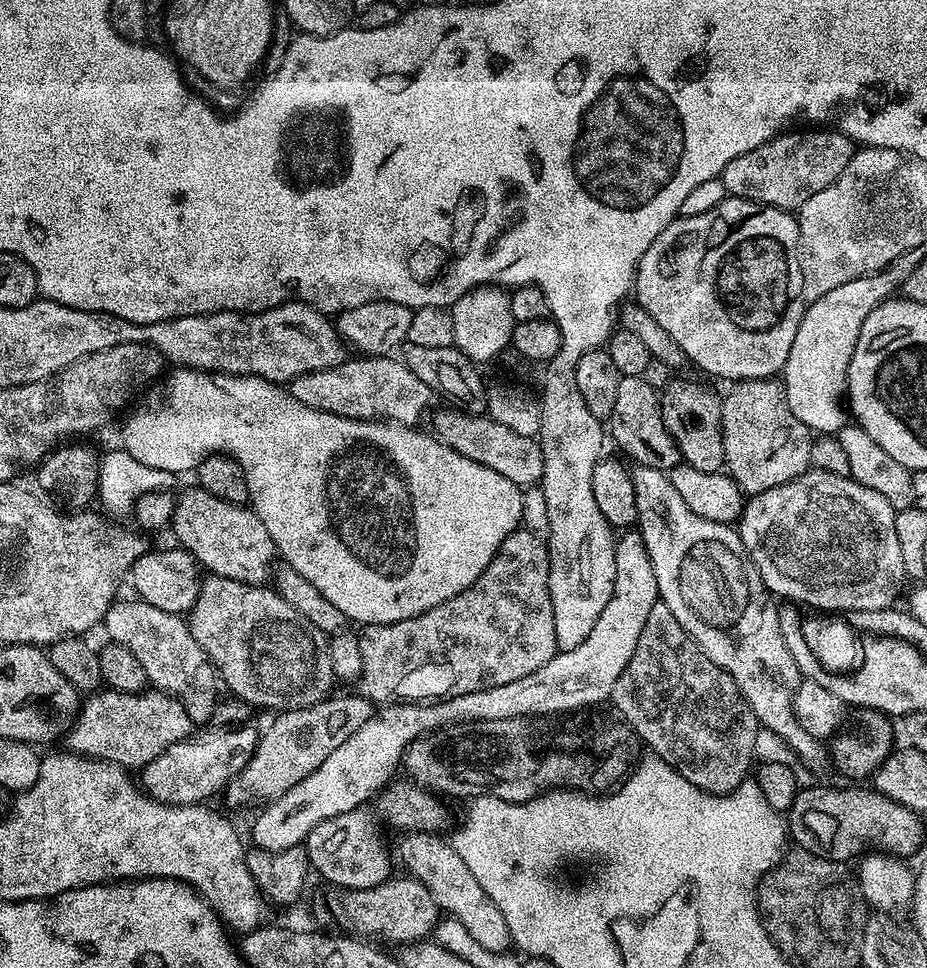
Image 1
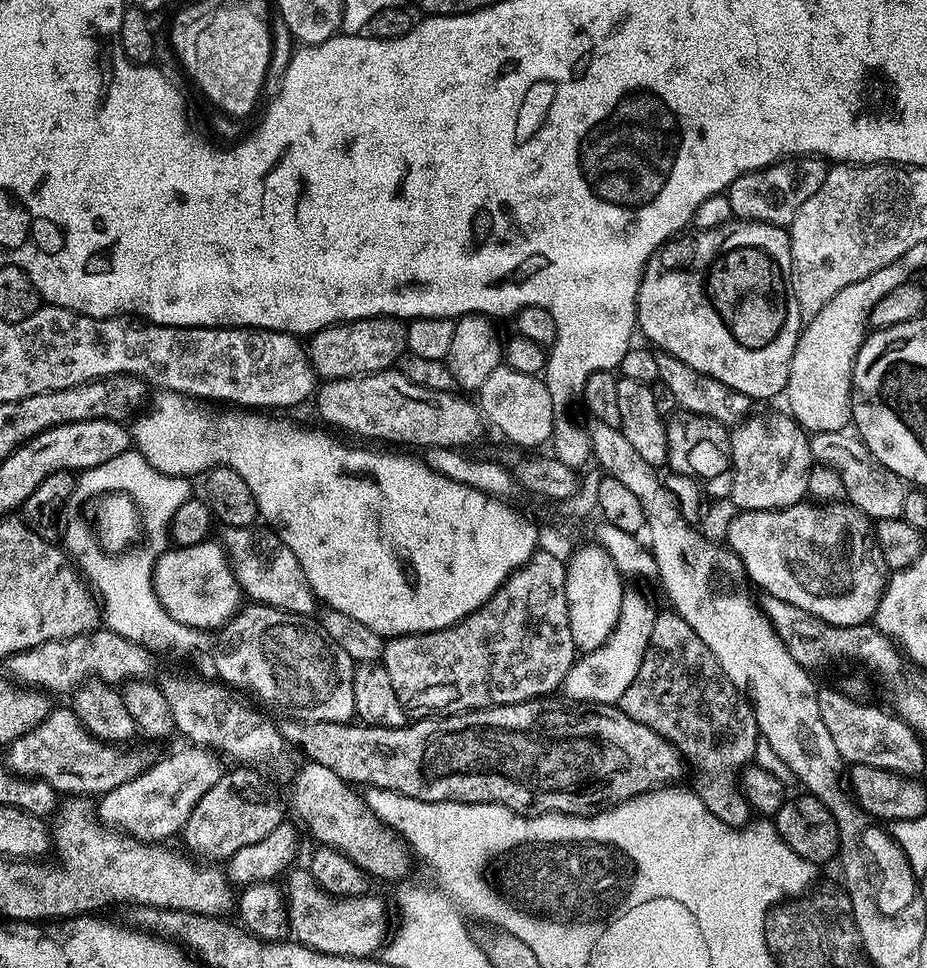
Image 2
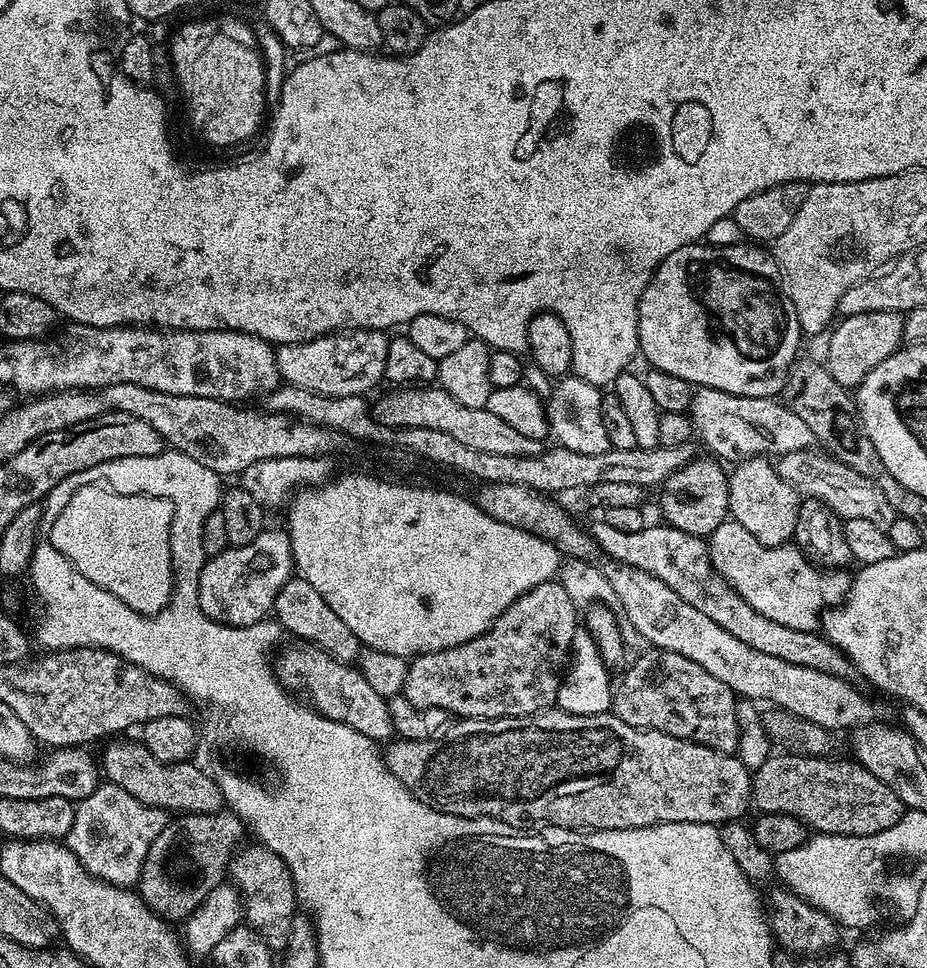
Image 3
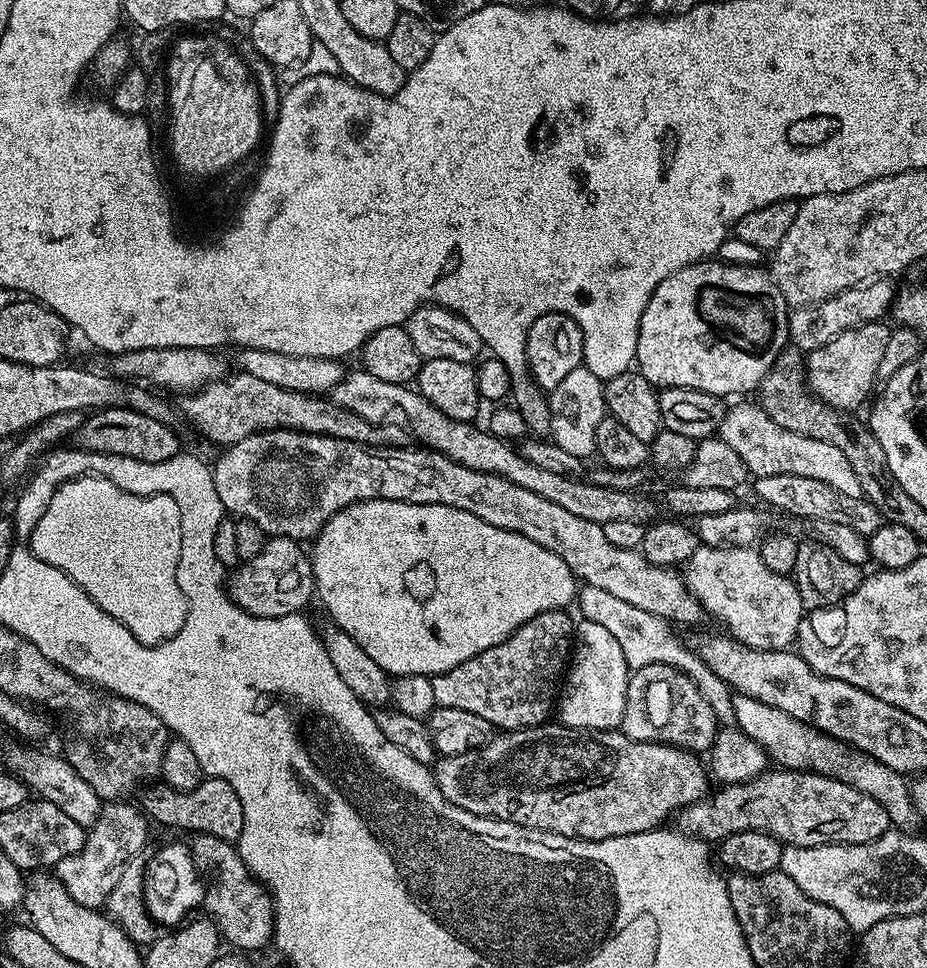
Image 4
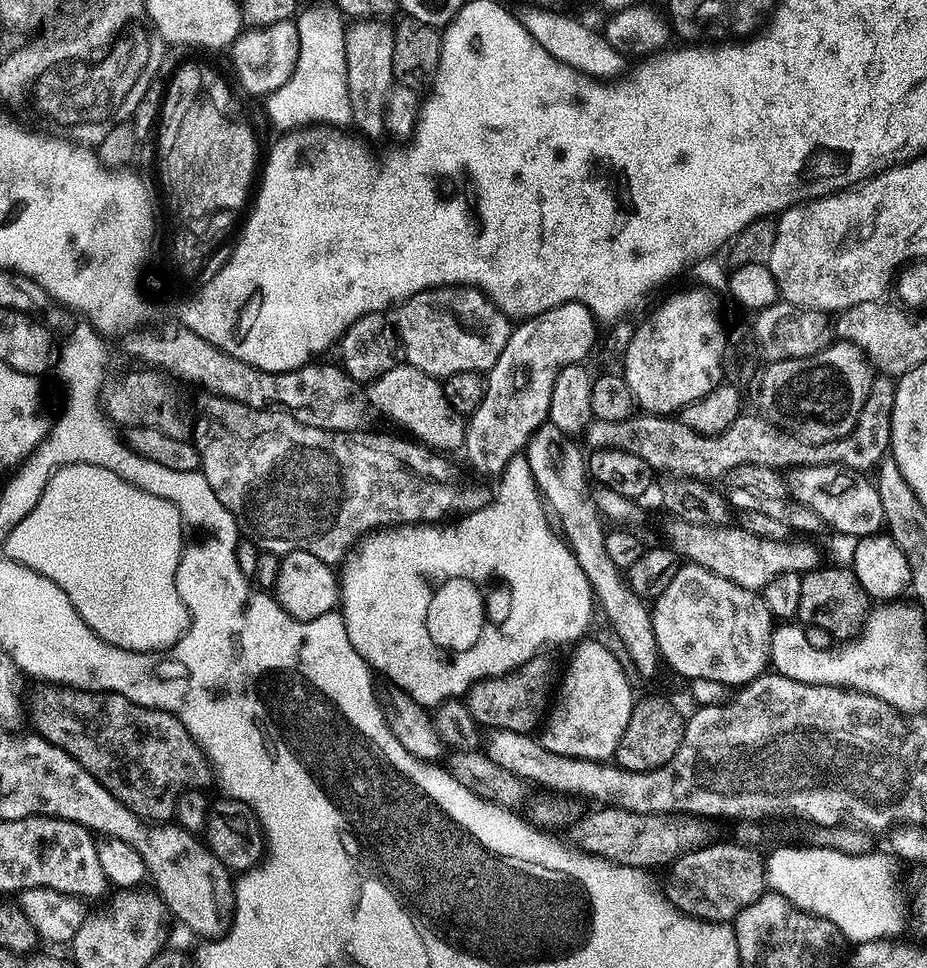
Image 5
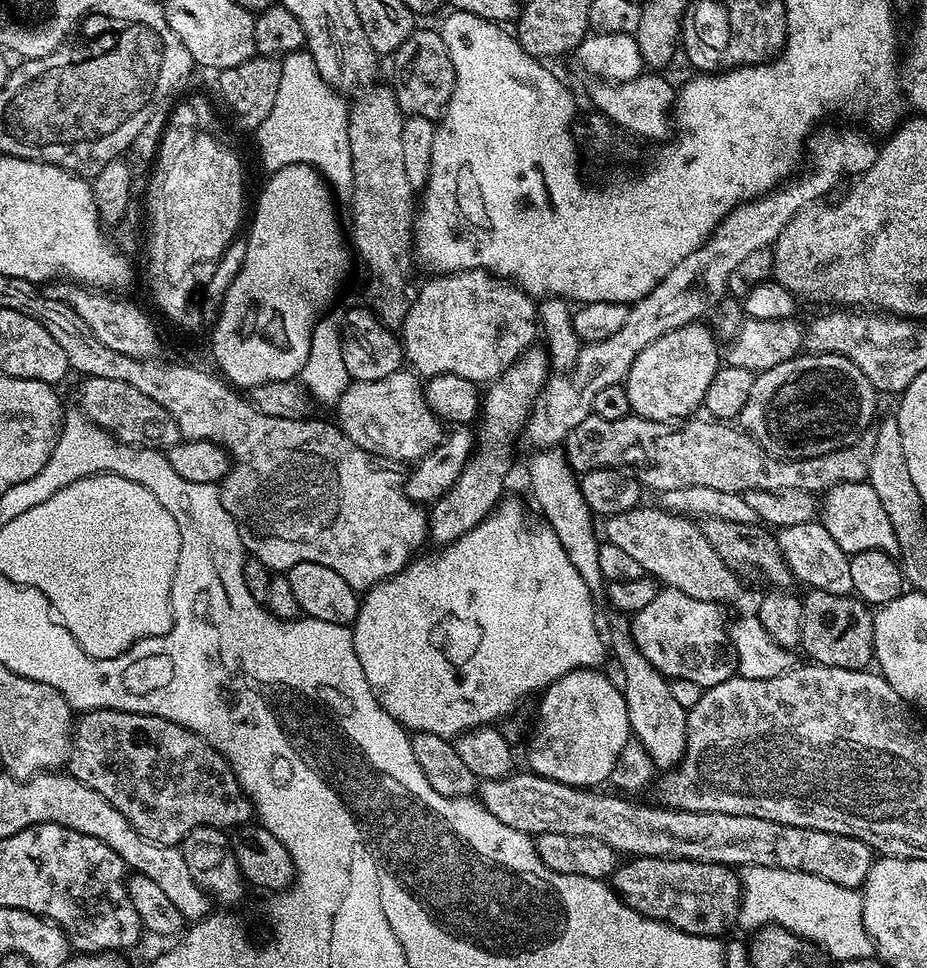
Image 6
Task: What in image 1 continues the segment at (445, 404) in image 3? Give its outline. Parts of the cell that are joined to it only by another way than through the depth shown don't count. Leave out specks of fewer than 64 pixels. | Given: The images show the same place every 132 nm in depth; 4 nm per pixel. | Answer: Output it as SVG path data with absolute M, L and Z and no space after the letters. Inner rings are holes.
M395 355L367 356L358 360L345 359L337 368L310 372L291 381L290 391L302 406L345 416L351 420L378 420L389 424L417 425L424 412L431 406L432 388Z

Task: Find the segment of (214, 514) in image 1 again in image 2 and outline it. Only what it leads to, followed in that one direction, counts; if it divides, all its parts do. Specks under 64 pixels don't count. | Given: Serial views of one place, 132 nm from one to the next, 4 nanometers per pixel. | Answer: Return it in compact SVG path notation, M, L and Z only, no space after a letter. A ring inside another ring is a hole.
M264 526L230 528L223 534L222 543L232 561L232 569L236 571L236 581L249 601L269 604L299 616L312 616L315 613L315 608L318 608L316 595L310 582L306 582L306 574L298 558L294 558L294 550L282 542L279 534Z

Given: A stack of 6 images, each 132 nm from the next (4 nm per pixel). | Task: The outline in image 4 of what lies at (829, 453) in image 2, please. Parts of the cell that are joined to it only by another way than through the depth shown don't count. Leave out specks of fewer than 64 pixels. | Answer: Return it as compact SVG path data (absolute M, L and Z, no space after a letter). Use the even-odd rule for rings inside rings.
M770 474L755 477L756 496L764 504L777 508L780 512L789 512L792 516L801 516L805 522L821 520L822 522L838 522L845 526L854 526L863 536L870 537L882 523L880 511L863 498L846 498L846 494L838 494L834 486L826 482L818 482L818 478L802 478L796 474Z

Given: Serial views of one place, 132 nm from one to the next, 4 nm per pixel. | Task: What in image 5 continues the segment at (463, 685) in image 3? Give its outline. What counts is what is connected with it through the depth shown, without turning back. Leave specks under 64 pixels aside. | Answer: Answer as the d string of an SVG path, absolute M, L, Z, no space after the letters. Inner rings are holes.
M544 654L530 656L518 667L503 672L500 676L487 676L476 684L468 685L462 703L466 705L477 725L486 724L486 728L490 730L501 728L529 734L535 733L541 727L558 684L558 668L556 672L555 662L542 655Z

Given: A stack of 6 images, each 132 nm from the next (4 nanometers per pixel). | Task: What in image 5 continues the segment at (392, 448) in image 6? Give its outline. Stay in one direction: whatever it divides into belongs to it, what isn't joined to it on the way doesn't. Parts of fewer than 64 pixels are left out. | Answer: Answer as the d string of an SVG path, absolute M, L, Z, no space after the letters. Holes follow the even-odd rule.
M407 362L397 363L389 372L382 374L370 384L371 405L385 412L392 420L397 420L425 447L439 452L459 451L464 444L467 421L460 412L450 406L445 396L444 385L427 372L418 370Z

